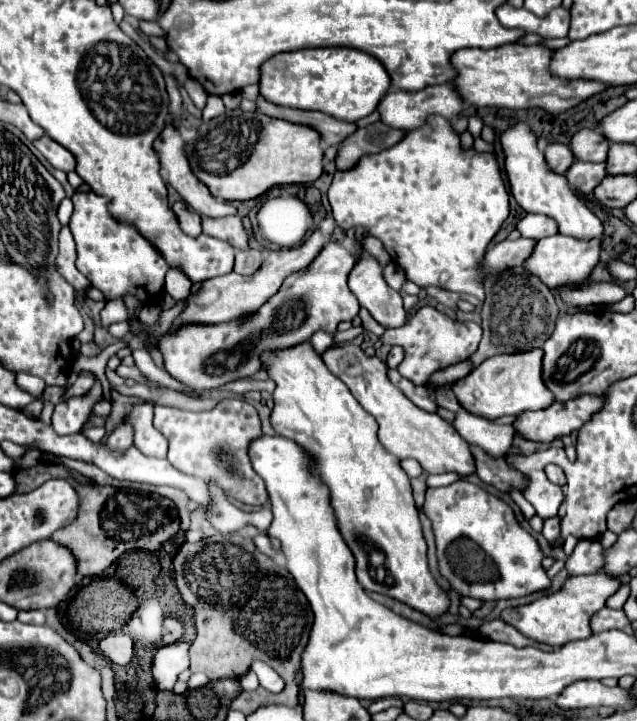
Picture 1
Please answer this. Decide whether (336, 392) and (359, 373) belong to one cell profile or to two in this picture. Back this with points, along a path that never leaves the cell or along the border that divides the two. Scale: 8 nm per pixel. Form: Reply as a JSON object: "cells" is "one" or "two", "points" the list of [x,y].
{"cells":"two","points":[[321,354],[326,367],[346,384],[346,387],[352,392],[358,403],[370,415],[376,418],[379,442],[388,453]]}

